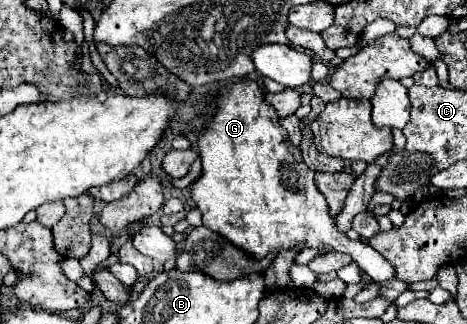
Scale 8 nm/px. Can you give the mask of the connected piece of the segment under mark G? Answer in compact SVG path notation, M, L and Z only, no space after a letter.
M246 80L228 84L218 90L216 112L208 120L208 126L198 134L198 150L202 158L202 176L192 184L192 200L202 212L202 224L214 232L222 232L228 240L234 240L238 248L246 248L250 256L264 258L272 250L290 248L322 248L326 252L348 254L360 270L364 270L374 282L388 282L396 278L394 266L390 266L374 248L362 240L350 240L346 234L334 228L328 214L328 202L314 184L314 172L306 168L300 156L300 148L288 142L286 130L280 126L276 110L264 100L264 92L258 82Z

